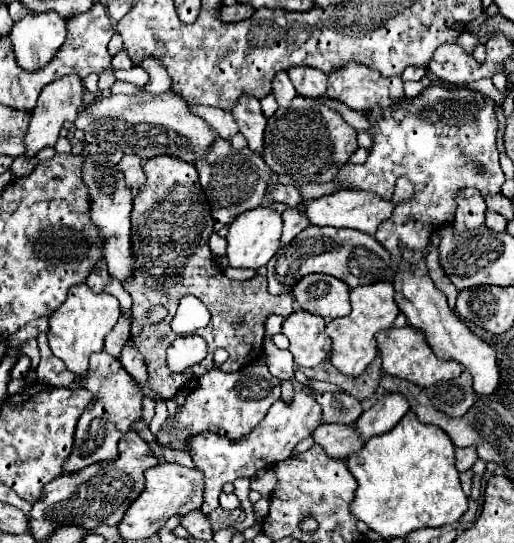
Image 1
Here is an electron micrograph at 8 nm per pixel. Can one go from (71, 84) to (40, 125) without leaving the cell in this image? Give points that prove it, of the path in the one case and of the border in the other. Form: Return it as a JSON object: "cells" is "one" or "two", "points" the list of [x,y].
{"cells":"one","points":[[54,105]]}

